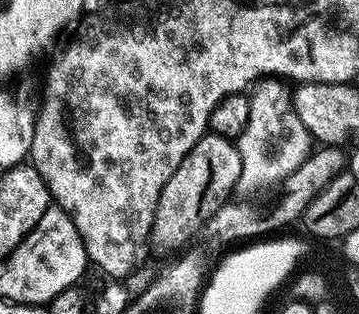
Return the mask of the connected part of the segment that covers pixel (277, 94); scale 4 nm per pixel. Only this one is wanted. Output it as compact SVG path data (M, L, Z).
M276 77L261 78L250 91L250 117L238 140L242 173L236 182L235 194L244 195L240 197L256 197L252 195L266 190L267 187L279 188L284 179L290 177L290 173L294 173L298 165L302 165L302 161L306 161L314 147L311 132L296 112L290 87L288 91L289 84L279 78L272 78Z

